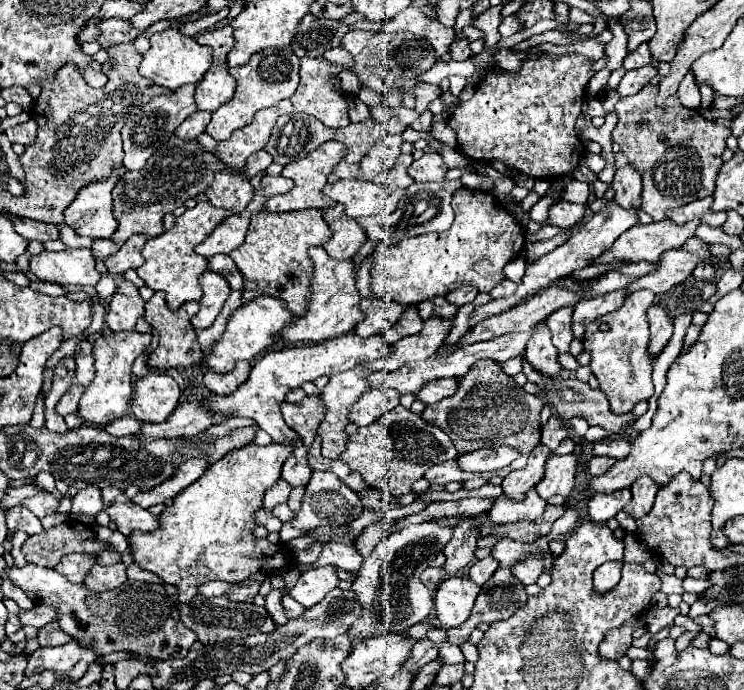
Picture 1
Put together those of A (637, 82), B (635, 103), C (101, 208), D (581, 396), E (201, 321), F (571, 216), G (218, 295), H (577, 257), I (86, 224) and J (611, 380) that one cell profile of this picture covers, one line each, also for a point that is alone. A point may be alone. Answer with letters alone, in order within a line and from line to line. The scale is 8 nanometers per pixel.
A
B
C I
D
E G
F
H
J

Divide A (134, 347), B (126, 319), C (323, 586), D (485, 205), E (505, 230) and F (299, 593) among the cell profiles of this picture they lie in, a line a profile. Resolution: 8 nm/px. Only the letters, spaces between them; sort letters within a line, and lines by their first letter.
A
B
C F
D E

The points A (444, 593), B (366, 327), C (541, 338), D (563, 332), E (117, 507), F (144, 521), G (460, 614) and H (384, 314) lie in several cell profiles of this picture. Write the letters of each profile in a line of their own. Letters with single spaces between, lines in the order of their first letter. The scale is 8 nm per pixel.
A G
B H
C
D
E F

